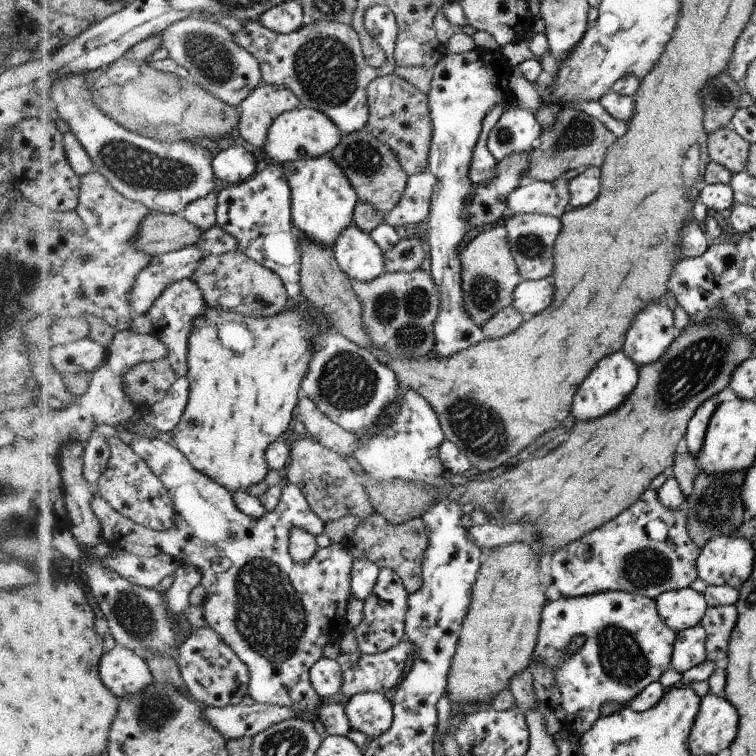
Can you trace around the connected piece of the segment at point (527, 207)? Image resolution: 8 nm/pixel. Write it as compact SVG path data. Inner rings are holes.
M562 177L548 181L524 181L508 196L508 213L536 213L560 218L569 208L570 189Z

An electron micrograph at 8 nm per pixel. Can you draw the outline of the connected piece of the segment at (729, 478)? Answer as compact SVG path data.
M746 471L728 474L699 473L692 488L692 494L685 500L688 503L688 532L698 548L704 548L708 540L718 536L730 536L744 522L744 503L740 494L746 479Z

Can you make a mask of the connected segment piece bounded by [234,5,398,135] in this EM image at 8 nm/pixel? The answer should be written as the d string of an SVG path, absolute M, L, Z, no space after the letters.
M384 5L372 7L366 12L364 26L386 54L386 64L382 68L372 68L367 63L366 58L364 58L362 42L359 40L359 33L351 24L344 24L339 19L324 22L308 20L300 30L288 34L276 32L264 26L261 21L247 21L243 23L243 29L236 33L234 38L240 46L250 50L260 60L265 83L288 87L299 97L302 106L323 112L335 121L342 135L351 135L353 132L365 129L368 124L369 108L366 94L368 84L375 78L392 74L396 68L394 51L398 26L392 10Z

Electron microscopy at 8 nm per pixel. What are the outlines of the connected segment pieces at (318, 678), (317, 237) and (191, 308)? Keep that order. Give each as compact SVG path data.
M324 657L318 660L310 672L312 688L322 700L328 700L343 686L343 672L337 659Z
M330 154L283 165L288 174L288 184L291 185L292 224L312 242L332 248L338 236L352 223L359 202L355 187Z
M189 277L172 284L150 310L152 322L154 322L153 335L160 338L170 348L169 360L172 362L176 372L181 377L188 377L190 372L190 336L194 334L194 328L198 318L203 318L208 311L209 304L204 296L203 287Z

